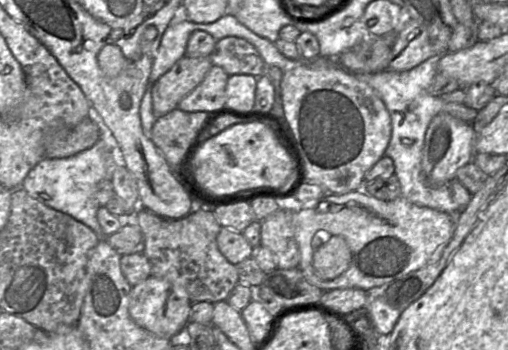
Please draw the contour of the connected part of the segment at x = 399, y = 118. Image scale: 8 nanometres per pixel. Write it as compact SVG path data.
M434 55L416 67L403 72L385 70L376 74L352 74L376 92L390 114L392 133L385 155L394 162L394 174L400 182L401 196L413 204L456 215L460 210L452 198L448 185L432 185L423 173L422 156L425 134L432 119L441 112L472 124L478 111L461 103L445 102L440 96L432 96L428 92L429 86L438 74L440 57L441 55Z

